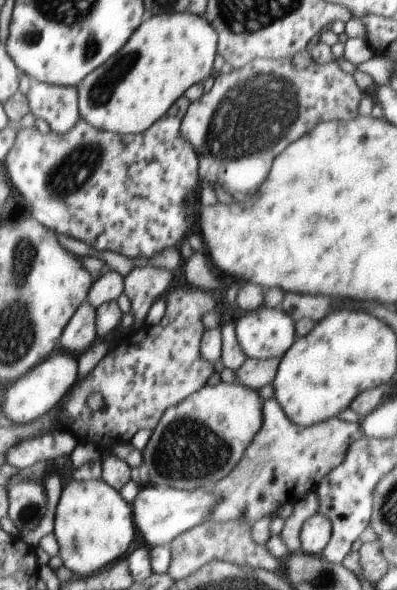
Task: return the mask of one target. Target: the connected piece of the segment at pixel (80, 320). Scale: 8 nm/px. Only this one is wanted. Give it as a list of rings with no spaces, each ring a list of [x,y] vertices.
[[[87,300],[69,321],[61,337],[62,348],[81,355],[81,352],[87,352],[95,344],[97,335],[97,309]]]

